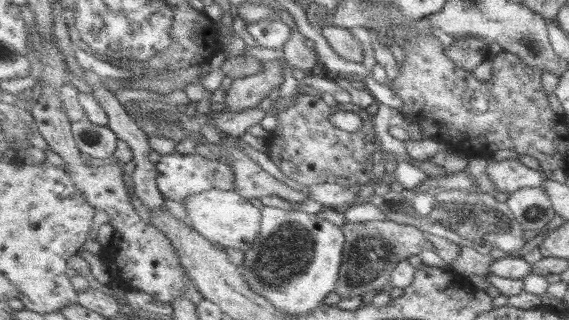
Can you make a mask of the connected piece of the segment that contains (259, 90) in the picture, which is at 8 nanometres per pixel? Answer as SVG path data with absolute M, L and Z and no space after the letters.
M266 61L266 67L260 74L239 78L227 82L227 96L224 102L229 107L224 112L240 112L256 108L274 91L284 85L284 65L278 61Z

